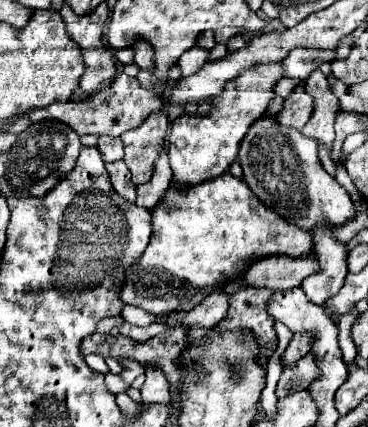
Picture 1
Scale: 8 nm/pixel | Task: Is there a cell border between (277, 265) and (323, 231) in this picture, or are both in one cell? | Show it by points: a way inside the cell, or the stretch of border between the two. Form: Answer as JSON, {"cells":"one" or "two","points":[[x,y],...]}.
{"cells":"two","points":[[301,287],[302,282],[308,276],[311,276],[312,274],[319,272],[321,264],[319,263],[318,257],[313,253]]}

